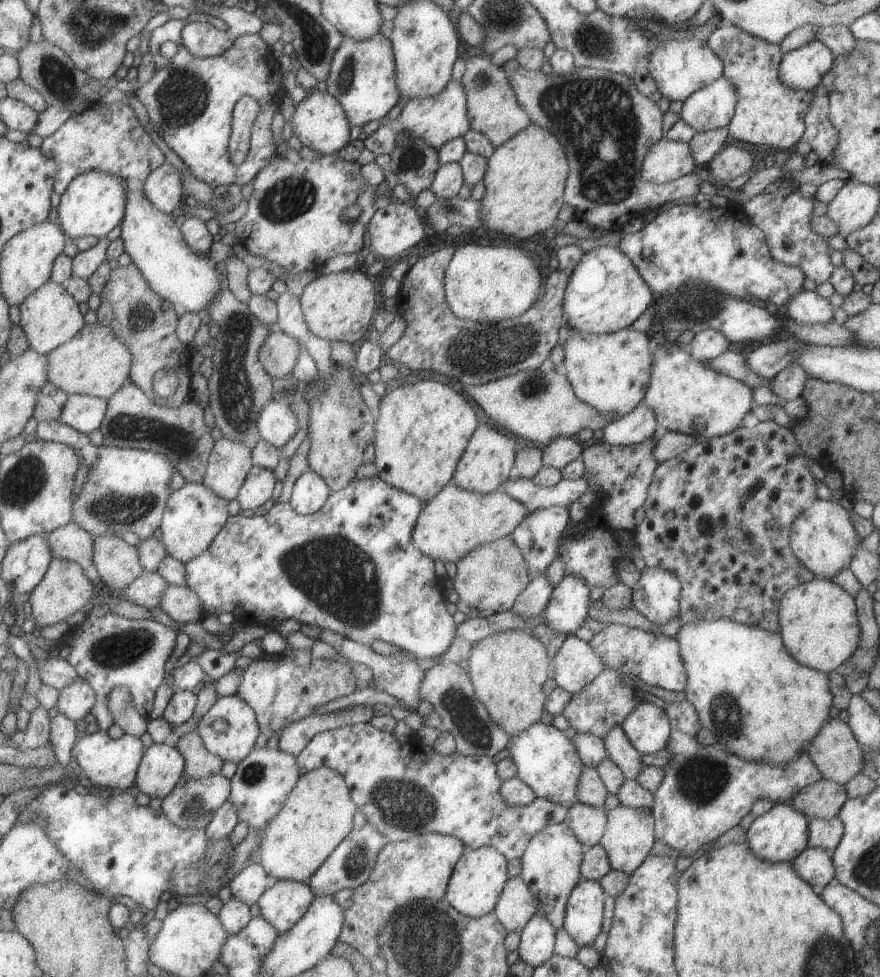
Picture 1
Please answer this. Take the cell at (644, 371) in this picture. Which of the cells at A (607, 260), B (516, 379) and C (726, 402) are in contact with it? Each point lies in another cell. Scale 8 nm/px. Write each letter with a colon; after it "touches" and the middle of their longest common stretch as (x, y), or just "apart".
A: touches (596, 333)
B: touches (584, 401)
C: touches (649, 374)

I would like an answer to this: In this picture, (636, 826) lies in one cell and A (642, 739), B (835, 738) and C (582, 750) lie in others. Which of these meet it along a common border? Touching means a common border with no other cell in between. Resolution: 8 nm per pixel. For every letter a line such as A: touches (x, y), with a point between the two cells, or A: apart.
A: apart
B: apart
C: apart

